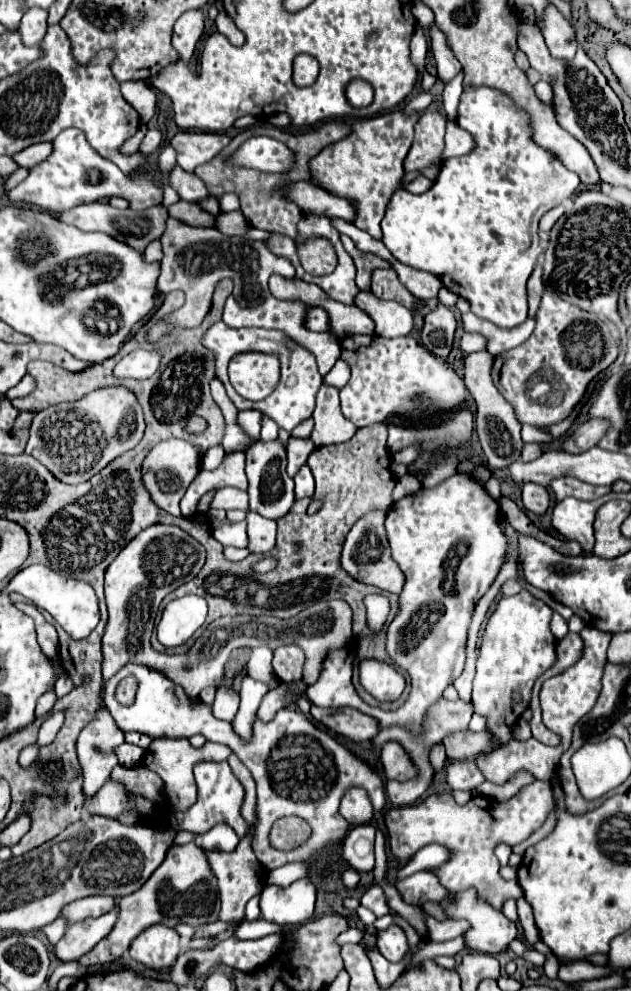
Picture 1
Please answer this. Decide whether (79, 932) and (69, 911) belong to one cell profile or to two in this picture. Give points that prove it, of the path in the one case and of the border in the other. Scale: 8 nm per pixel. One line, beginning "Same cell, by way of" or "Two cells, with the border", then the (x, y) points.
Two cells, with the border (68, 925), (79, 923), (89, 918), (100, 917), (100, 915), (105, 915), (108, 911), (117, 907)

